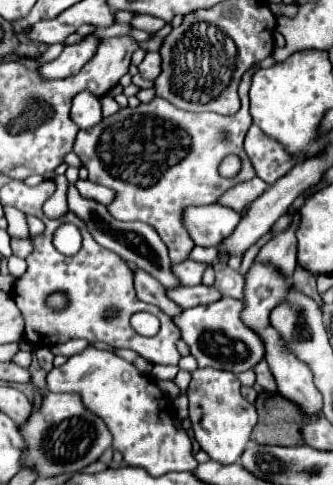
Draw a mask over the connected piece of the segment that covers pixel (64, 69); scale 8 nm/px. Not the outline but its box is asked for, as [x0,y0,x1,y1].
[39,33,101,79]

